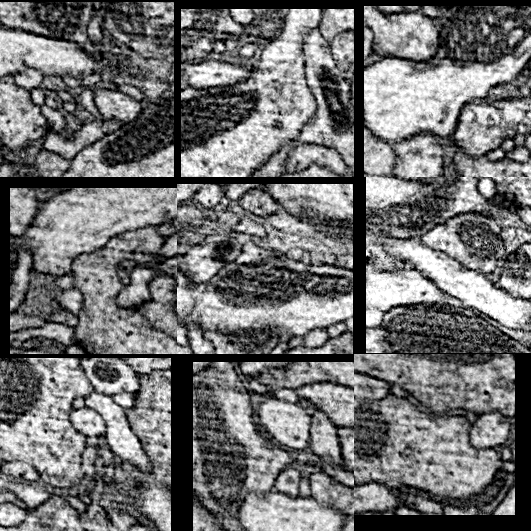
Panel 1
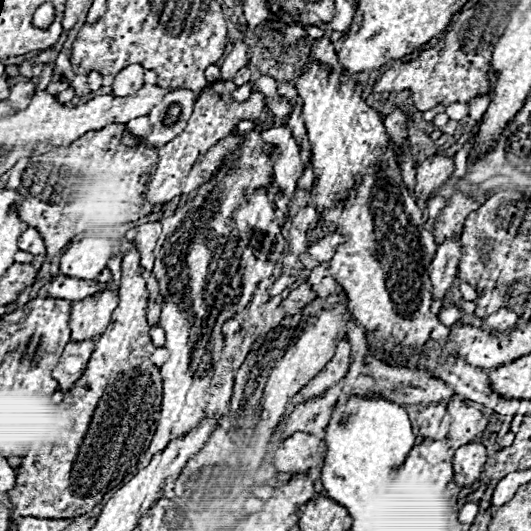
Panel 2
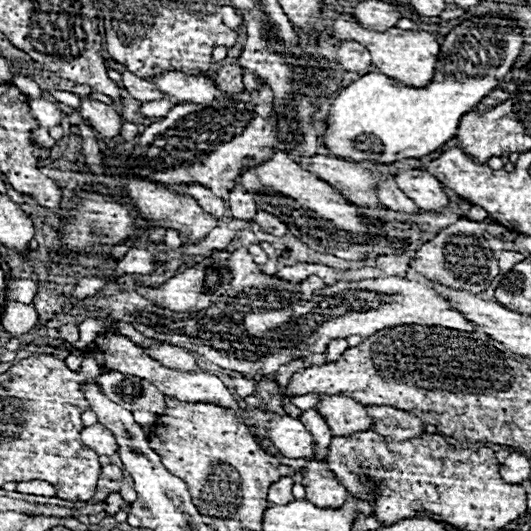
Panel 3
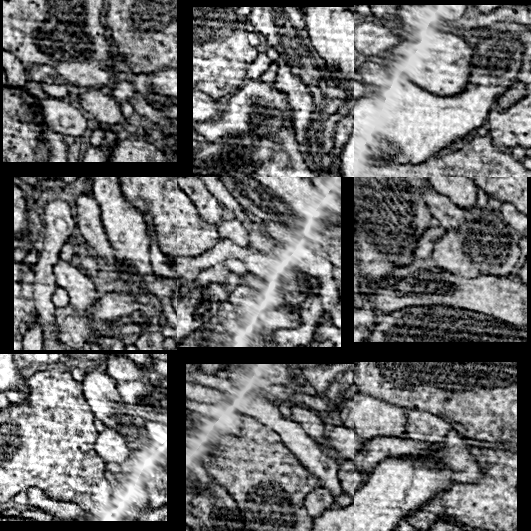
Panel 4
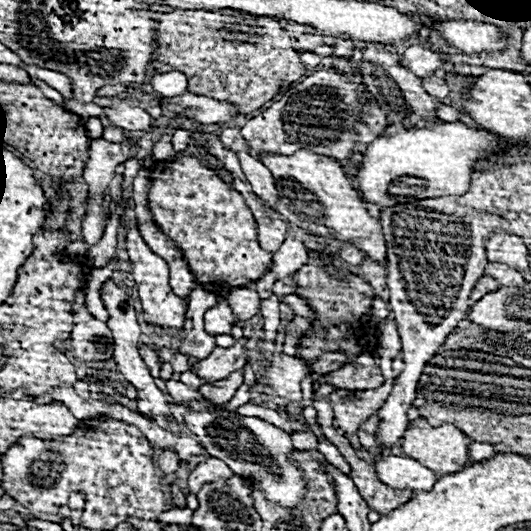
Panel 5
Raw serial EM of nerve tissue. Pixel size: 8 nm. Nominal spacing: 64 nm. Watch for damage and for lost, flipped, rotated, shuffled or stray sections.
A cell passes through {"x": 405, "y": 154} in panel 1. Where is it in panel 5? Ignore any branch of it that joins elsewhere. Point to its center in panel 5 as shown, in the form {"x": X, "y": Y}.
{"x": 508, "y": 249}

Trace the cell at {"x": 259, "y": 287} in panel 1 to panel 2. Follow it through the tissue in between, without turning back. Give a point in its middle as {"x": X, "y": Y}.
{"x": 206, "y": 275}

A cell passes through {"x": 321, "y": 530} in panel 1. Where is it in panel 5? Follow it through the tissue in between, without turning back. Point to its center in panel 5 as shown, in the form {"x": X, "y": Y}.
{"x": 465, "y": 508}

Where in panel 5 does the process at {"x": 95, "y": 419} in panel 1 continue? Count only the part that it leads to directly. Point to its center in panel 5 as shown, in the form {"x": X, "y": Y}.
{"x": 169, "y": 463}

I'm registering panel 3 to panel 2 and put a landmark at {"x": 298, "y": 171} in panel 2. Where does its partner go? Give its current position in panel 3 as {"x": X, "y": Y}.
{"x": 144, "y": 252}

